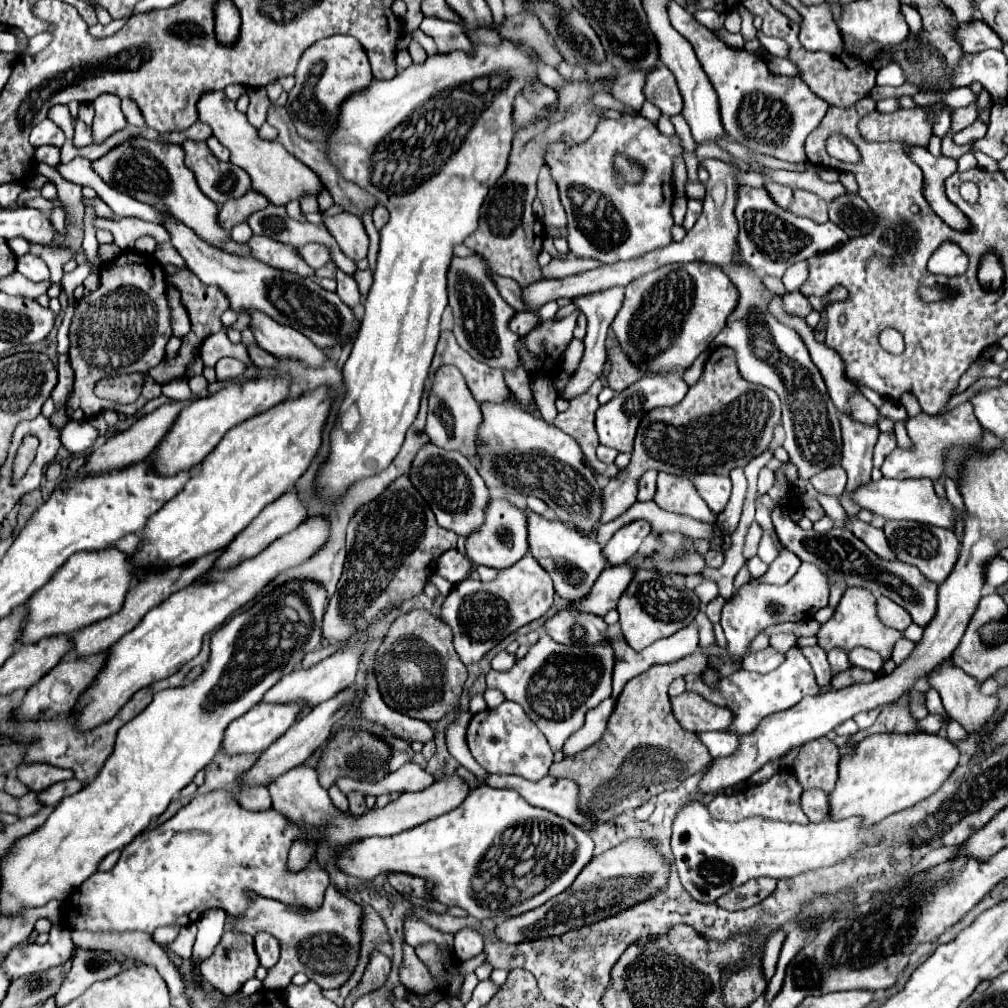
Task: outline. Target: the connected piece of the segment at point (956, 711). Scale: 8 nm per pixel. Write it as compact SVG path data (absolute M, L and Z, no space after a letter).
M951 660L943 662L935 672L927 676L927 682L941 694L943 706L947 714L957 720L969 734L979 734L985 730L987 722L991 722L995 710L999 708L999 698L995 694L983 694L981 692L981 682L977 682L973 676L965 674L961 668L953 668Z

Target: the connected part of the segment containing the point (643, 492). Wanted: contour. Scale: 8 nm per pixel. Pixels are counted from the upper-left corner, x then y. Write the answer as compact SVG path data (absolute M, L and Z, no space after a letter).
M655 470L643 472L643 476L639 478L639 492L637 492L639 502L647 502L647 500L653 498L653 494L655 494L655 478L657 478Z

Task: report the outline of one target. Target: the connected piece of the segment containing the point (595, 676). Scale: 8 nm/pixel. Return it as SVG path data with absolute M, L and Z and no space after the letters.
M543 634L527 656L517 660L507 672L491 670L487 674L487 686L497 688L507 700L523 706L527 716L539 726L549 740L553 752L561 750L565 740L583 726L585 712L595 708L601 700L611 696L613 674L613 646L601 644L591 648L553 648L553 638Z

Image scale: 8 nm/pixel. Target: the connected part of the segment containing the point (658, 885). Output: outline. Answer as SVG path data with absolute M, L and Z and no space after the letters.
M625 840L623 844L593 858L591 864L587 864L587 868L579 874L579 880L575 880L575 884L571 884L563 896L555 896L551 904L543 904L537 910L525 912L523 916L507 918L497 926L495 932L499 940L507 944L559 936L571 928L581 928L583 924L595 924L597 920L615 916L619 910L655 896L667 886L667 876L667 864L661 860L661 856L657 856L655 848L649 842Z

